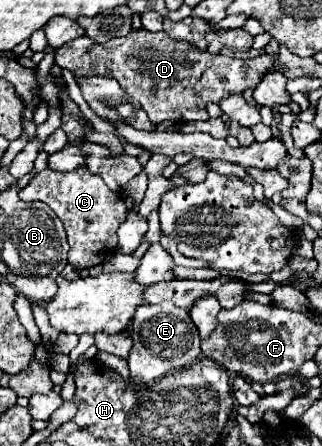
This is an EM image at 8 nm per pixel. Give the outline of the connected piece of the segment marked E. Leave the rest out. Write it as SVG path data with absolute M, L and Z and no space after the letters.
M163 301L159 305L141 305L135 311L135 321L133 321L133 349L129 355L129 371L133 379L143 381L145 385L151 385L153 381L159 381L171 371L183 369L193 365L199 355L199 343L201 337L195 329L195 323L187 315L187 311L171 305L169 301Z

